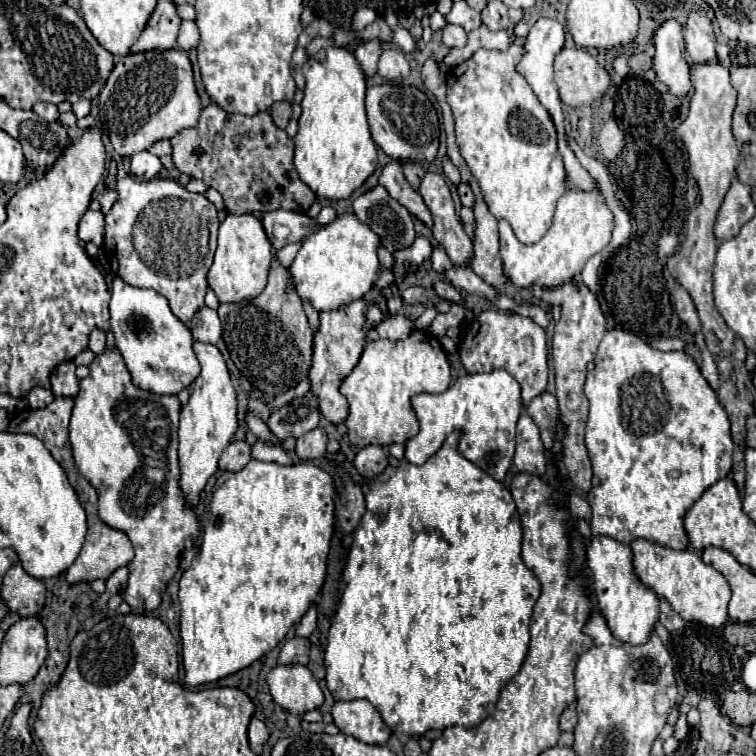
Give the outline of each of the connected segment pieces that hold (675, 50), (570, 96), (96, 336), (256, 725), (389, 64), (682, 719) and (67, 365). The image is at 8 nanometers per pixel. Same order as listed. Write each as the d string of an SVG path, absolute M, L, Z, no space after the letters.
M665 19L655 35L655 57L653 69L673 95L687 95L691 89L689 81L689 65L685 61L685 43L683 43L683 27L675 19Z
M563 47L555 57L555 83L565 105L583 107L603 97L611 81L585 49Z
M93 329L89 335L89 349L97 355L105 349L105 333L101 329Z
M253 717L251 723L249 723L249 731L247 733L249 733L249 745L251 745L251 749L255 753L261 753L261 747L263 747L263 743L269 737L269 731L267 731L265 723L259 721L257 717Z
M385 49L379 59L379 75L387 81L403 81L409 77L409 59L399 49Z
M681 714L674 727L673 737L678 741L683 741L689 732L686 714Z
M63 361L55 367L51 373L51 391L53 395L61 397L75 397L77 395L77 385L79 379L75 375L75 363L73 361Z

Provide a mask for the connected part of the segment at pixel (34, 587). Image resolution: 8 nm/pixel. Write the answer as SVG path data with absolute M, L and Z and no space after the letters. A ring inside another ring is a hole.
M17 563L5 573L1 595L13 613L19 613L21 617L35 617L45 607L47 589L43 581L29 577Z

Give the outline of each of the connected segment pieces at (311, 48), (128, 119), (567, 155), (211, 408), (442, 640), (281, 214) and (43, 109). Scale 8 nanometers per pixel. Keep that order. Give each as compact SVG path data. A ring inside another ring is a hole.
M313 39L307 45L309 55L313 55L317 49L325 49L327 59L323 63L309 59L303 65L303 75L307 85L305 85L305 97L301 101L303 113L299 117L299 131L293 137L295 141L293 163L299 173L299 179L305 185L309 185L319 199L341 201L341 199L349 199L377 169L377 145L371 139L371 131L365 117L365 75L359 63L355 61L353 53L341 47L339 49L331 47L331 39Z
M181 49L121 57L99 95L99 119L109 133L113 151L121 157L133 157L151 149L161 139L171 139L179 131L195 127L199 113L201 101L195 89L193 69L187 53Z
M558 136L557 138L558 150L563 158L563 163L567 175L569 175L569 181L575 183L577 189L581 191L597 191L597 185L593 181L593 177L581 167L581 163L575 159L573 151L567 147L567 143L564 139Z
M199 341L193 343L193 351L201 363L201 373L193 381L191 397L189 403L181 409L179 423L179 487L183 491L185 505L191 509L199 505L201 491L205 489L207 481L217 473L219 457L237 431L237 399L223 355L215 345Z
M455 431L443 441L441 449L427 459L427 463L413 465L401 461L399 467L389 465L383 475L367 481L371 485L371 491L365 495L367 511L353 533L353 545L341 578L346 583L345 591L341 595L335 621L329 629L325 651L325 681L331 695L336 701L367 699L395 735L421 737L429 729L445 729L451 725L477 727L487 715L491 715L499 699L499 691L517 675L527 655L531 613L541 591L539 581L521 559L521 521L511 493L499 481L491 479L485 471L479 471L479 467L475 467L471 461L463 459L463 455L457 451L457 441L459 433Z
M275 209L275 211L263 213L261 223L263 223L263 229L265 229L265 233L267 233L267 237L275 249L285 247L287 243L295 243L295 241L299 241L299 239L303 239L303 237L307 237L319 229L319 225L315 225L311 217L307 217L303 213L285 211L285 209ZM273 225L285 225L289 229L289 235L283 239L275 237Z
M35 103L33 111L45 121L57 121L57 117L59 117L59 111L53 103Z

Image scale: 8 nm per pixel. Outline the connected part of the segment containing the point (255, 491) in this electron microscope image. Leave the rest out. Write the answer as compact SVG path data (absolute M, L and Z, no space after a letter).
M251 459L241 471L221 473L217 477L211 499L205 509L203 541L201 541L199 553L195 555L191 567L183 573L183 577L179 581L180 639L183 669L185 669L185 679L183 679L185 685L199 687L199 685L223 679L227 675L233 675L233 673L249 667L253 661L261 659L271 649L275 649L279 645L279 641L287 635L287 631L295 623L301 621L301 617L305 615L313 597L319 593L319 589L325 581L329 543L331 543L331 535L333 535L333 495L335 495L333 477L327 471L323 471L321 467L315 467L313 463L297 463L291 467L283 467L279 463L263 463L263 461Z

